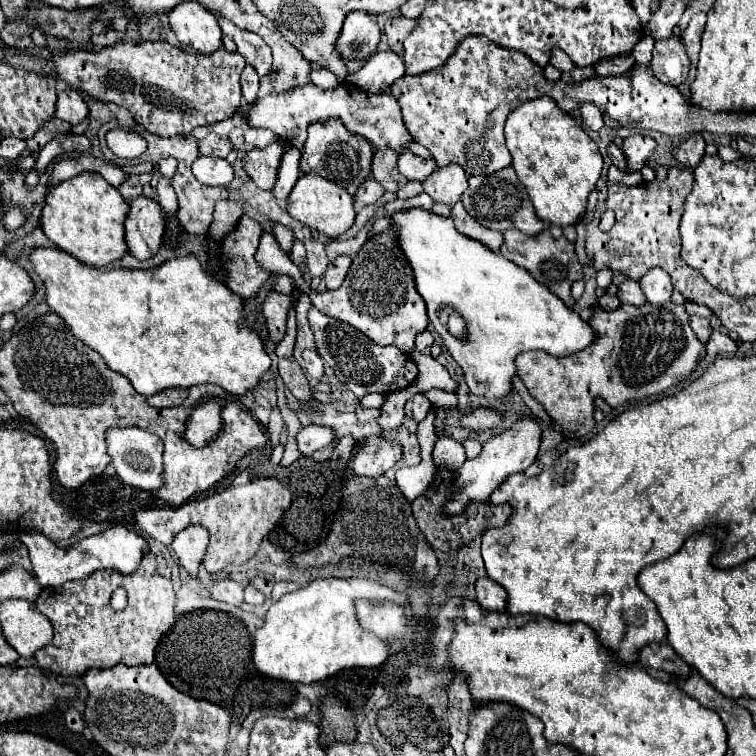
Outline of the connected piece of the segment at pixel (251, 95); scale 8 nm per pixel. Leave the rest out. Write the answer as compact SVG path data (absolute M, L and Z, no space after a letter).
M245 65L243 73L241 73L241 87L243 87L243 97L247 101L255 101L257 99L257 91L259 91L259 75L255 73L255 69L251 65Z

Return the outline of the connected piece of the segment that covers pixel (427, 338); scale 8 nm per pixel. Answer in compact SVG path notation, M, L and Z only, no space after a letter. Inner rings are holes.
M423 331L423 333L419 333L419 335L417 335L415 349L417 349L419 353L429 355L429 353L431 353L431 345L433 345L433 337L431 337L431 333L429 333L429 331Z

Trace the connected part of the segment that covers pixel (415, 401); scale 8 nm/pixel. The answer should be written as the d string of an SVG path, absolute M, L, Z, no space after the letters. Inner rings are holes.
M417 393L415 397L411 397L407 403L405 403L405 413L409 419L415 419L415 421L423 421L429 413L429 399L425 397L425 393Z

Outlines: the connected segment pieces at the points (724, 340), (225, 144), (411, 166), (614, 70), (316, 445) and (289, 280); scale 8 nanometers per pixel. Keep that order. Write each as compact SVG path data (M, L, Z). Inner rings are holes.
M713 331L711 339L707 341L705 347L707 347L707 355L711 359L735 355L735 351L737 351L737 343L727 333L721 333L721 331Z
M209 133L205 139L199 139L197 147L199 147L199 155L213 155L215 153L215 157L227 157L227 153L233 149L233 145L227 137L221 137L215 133Z
M403 151L399 155L399 171L409 181L425 181L435 171L435 167L437 165L435 165L433 159L417 157L411 151Z
M633 55L627 57L627 67L625 67L623 57L615 57L615 59L603 59L603 61L595 63L593 69L595 69L597 75L621 75L621 73L625 73L633 63L635 63Z
M307 425L299 431L297 443L301 455L311 455L317 449L325 449L335 441L335 431L323 425Z
M277 275L275 277L275 283L273 283L273 291L279 291L279 293L285 293L285 295L289 295L291 291L293 291L293 277L289 277L289 275Z

